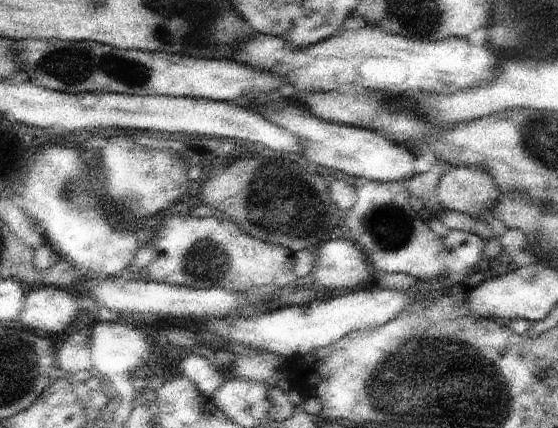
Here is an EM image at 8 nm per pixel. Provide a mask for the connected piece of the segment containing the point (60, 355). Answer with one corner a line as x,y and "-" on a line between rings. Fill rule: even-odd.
79,328
73,336
65,340
61,350
56,352
56,364
69,372
75,374
81,370
93,372
93,362
91,360
91,330

